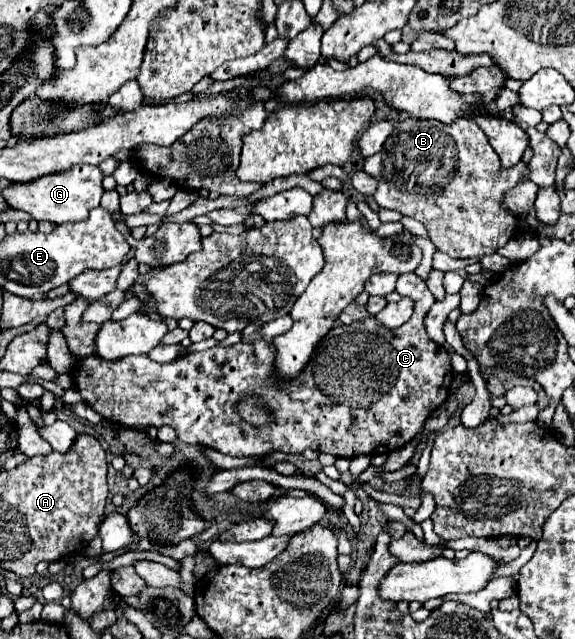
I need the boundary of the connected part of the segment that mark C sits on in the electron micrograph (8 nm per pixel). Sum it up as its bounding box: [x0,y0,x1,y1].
[74,274,454,458]

